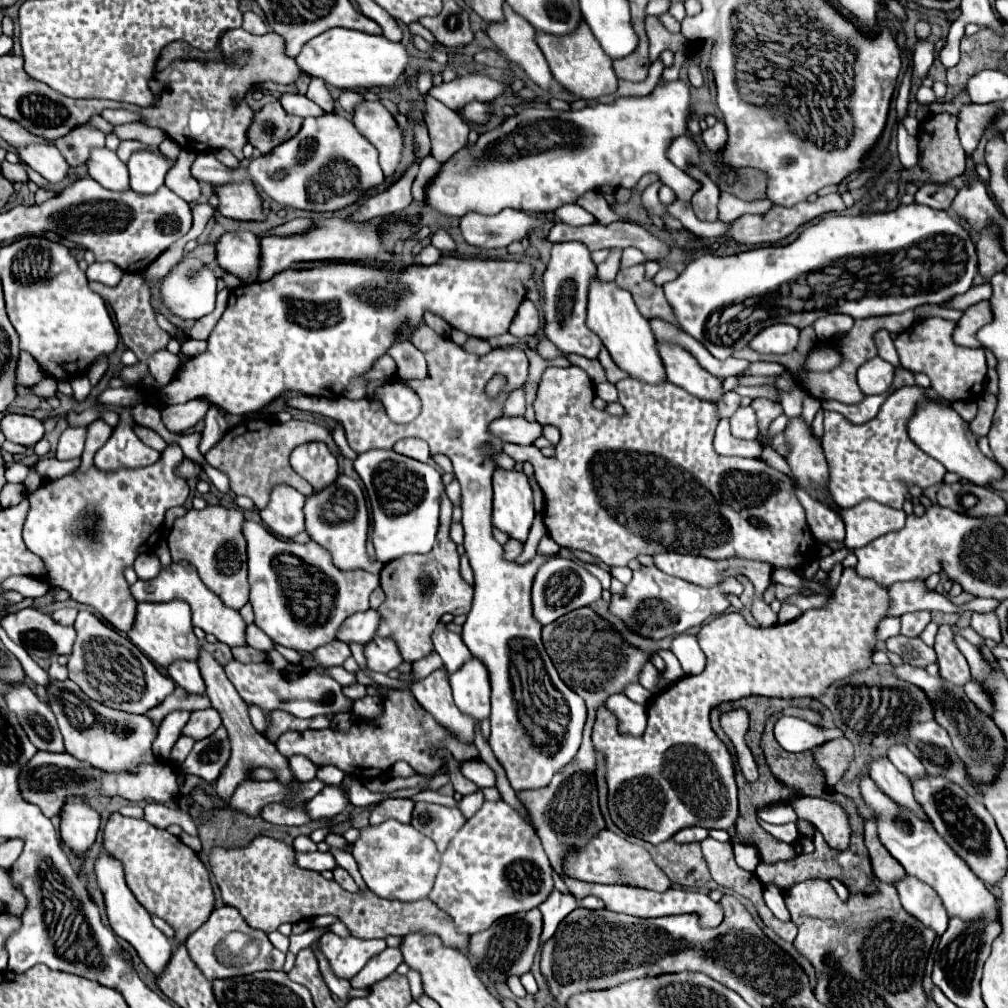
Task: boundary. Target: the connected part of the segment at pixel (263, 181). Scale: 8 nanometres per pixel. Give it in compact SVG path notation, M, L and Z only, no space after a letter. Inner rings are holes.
M334 113L304 119L298 137L292 137L286 141L286 145L278 145L278 149L252 159L248 167L230 169L218 163L212 153L200 153L190 171L194 179L210 185L250 181L282 207L318 213L340 211L356 203L368 189L384 183L384 175L378 165L378 151L374 145L356 131L352 121Z

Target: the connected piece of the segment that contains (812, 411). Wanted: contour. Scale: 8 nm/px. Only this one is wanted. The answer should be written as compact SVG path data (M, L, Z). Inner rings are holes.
M807 395L803 401L802 405L802 416L804 417L804 421L811 425L817 411L821 408L821 401L812 397L811 395Z

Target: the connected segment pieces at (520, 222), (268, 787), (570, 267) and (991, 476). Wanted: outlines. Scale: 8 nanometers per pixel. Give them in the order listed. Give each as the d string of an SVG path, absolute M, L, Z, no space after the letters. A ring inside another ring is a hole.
M502 209L502 213L494 217L466 213L466 217L460 217L460 231L470 245L496 249L508 247L512 241L520 241L538 223L540 221L518 209Z
M244 779L238 789L228 799L228 807L246 811L252 817L260 815L260 809L266 803L272 801L284 801L286 799L286 787L282 787L278 781L248 781Z
M566 241L566 243L554 243L552 247L552 257L548 261L548 267L544 271L544 331L546 337L564 353L578 353L586 359L598 359L598 353L602 349L600 339L596 333L592 333L584 321L586 321L586 303L588 303L588 287L590 281L596 277L596 265L590 257L590 249L578 241Z
M936 403L920 405L918 411L914 413L914 417L910 419L908 435L924 453L938 459L946 467L946 471L956 473L960 479L966 479L974 485L992 489L992 481L998 481L1006 475L1006 471L998 463L988 459L978 449L976 435L972 433L970 425L966 421L962 421L962 417L952 407L940 407Z

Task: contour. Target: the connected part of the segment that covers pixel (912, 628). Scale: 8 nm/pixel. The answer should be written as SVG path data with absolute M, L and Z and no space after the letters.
M930 611L906 613L902 617L902 631L900 633L906 637L918 637L928 623L930 623Z

